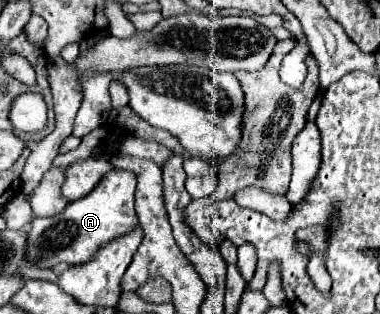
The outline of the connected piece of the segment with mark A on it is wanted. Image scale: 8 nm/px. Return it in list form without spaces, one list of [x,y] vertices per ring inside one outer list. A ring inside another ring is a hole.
[[[113,170],[99,182],[99,186],[91,194],[71,202],[67,210],[49,218],[31,218],[31,230],[27,232],[25,262],[41,270],[53,270],[57,264],[79,266],[89,262],[99,248],[139,226],[133,208],[135,186],[137,178],[133,172]]]

